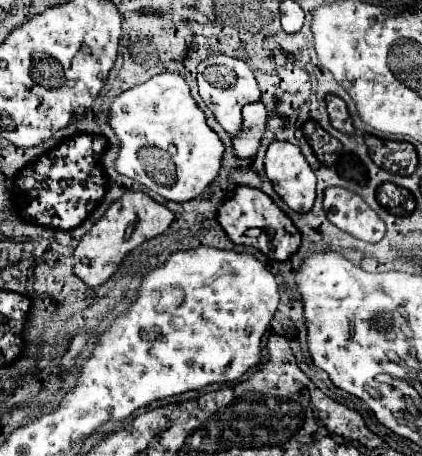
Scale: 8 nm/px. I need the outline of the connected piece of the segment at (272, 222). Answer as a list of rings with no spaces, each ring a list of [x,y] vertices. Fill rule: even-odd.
[[[236,188],[236,192],[232,194],[230,200],[226,200],[222,204],[222,208],[218,210],[218,222],[222,224],[224,232],[228,234],[228,238],[234,242],[234,244],[242,244],[242,246],[248,246],[248,244],[268,244],[268,250],[270,250],[270,256],[274,260],[288,260],[292,254],[298,252],[300,244],[302,244],[302,234],[298,232],[298,228],[292,224],[292,220],[272,202],[272,198],[268,198],[262,190],[254,190],[254,188]],[[252,226],[258,226],[258,228],[264,228],[266,234],[260,236],[260,238],[248,238],[246,236],[246,230],[252,228]]]

